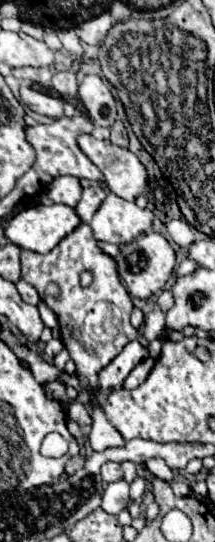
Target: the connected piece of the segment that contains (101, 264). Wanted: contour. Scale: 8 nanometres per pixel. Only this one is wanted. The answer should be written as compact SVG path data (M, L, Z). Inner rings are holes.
M82 224L48 254L22 250L20 262L22 262L22 280L32 284L38 290L40 298L56 312L60 322L62 342L70 352L70 358L76 362L76 376L86 388L92 390L94 396L98 388L96 386L98 372L112 358L116 358L128 342L136 340L138 334L130 326L130 312L134 306L126 288L120 284L114 258L98 248L92 230L88 228L88 224ZM82 272L90 272L94 276L92 284L86 288L80 286ZM50 282L54 282L60 288L60 296L56 298L46 296L46 284ZM74 342L80 342L82 348L72 348Z

